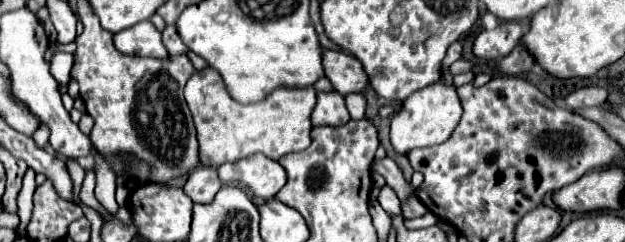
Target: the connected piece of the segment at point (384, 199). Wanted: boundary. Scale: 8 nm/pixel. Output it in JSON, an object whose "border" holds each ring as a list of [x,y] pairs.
{"border":[[[383,186],[381,194],[379,194],[379,202],[381,202],[381,206],[385,208],[385,212],[389,216],[399,216],[401,214],[401,202],[399,202],[397,194],[389,186]]]}

